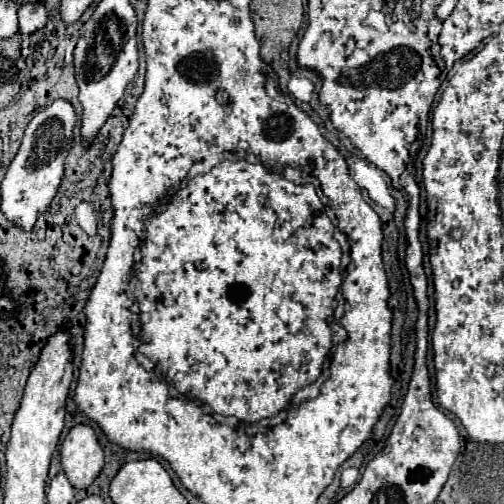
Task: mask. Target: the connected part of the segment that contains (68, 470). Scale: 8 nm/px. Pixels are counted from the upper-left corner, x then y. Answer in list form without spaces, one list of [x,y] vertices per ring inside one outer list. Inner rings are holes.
[[[90,425],[70,429],[60,447],[60,461],[66,477],[78,489],[88,487],[104,467],[104,451]]]

